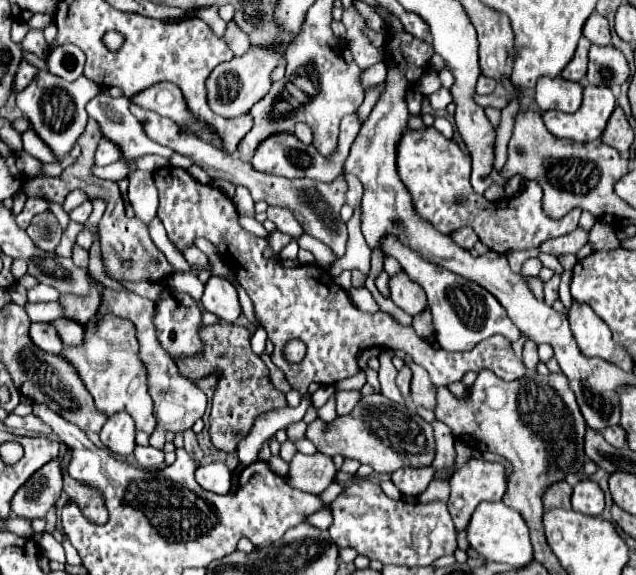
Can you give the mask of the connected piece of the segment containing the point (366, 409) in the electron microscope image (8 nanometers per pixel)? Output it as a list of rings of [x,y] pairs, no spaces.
[[[384,395],[362,397],[350,415],[336,417],[334,423],[316,419],[308,425],[306,439],[328,457],[342,455],[346,459],[356,459],[368,463],[378,473],[394,473],[400,467],[426,467],[432,465],[436,455],[432,425],[420,415],[412,415],[406,405],[394,403]]]

